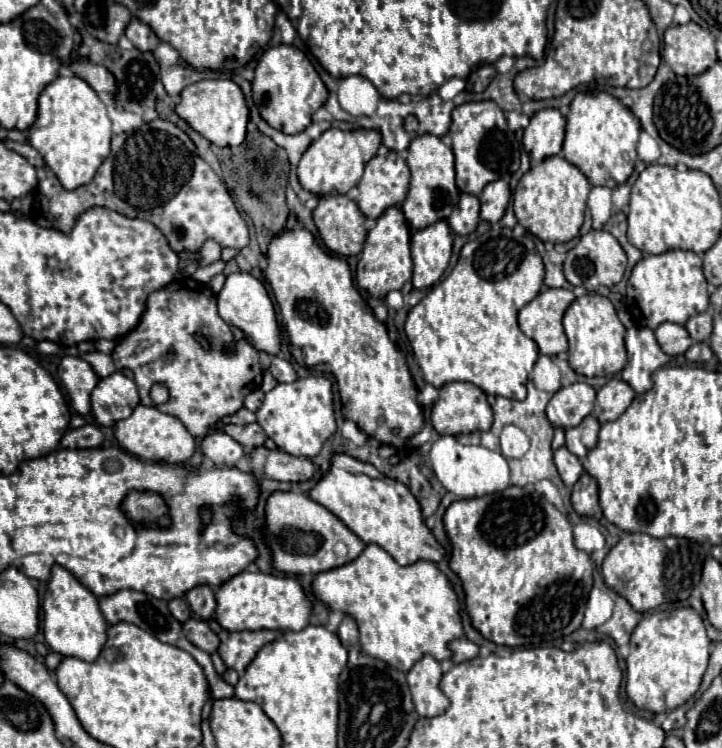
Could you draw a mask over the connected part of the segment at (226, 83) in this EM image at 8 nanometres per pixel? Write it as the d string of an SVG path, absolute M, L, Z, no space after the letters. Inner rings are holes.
M199 80L189 84L181 92L181 104L175 108L179 118L183 118L193 130L203 134L211 144L223 146L239 146L247 134L249 122L249 106L245 102L243 90L233 80Z

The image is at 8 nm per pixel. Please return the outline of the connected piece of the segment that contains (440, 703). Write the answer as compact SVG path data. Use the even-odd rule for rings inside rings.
M423 656L407 672L407 684L411 688L413 704L419 716L439 716L439 712L447 708L447 696L439 692L441 678L441 664L433 656Z

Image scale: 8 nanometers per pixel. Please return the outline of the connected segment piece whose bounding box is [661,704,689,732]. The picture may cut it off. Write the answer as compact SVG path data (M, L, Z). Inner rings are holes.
M685 704L683 708L671 710L671 712L665 716L661 728L663 728L665 732L669 732L669 730L673 730L673 728L681 728L681 726L685 724L685 710L687 710L687 708L689 708L689 704Z

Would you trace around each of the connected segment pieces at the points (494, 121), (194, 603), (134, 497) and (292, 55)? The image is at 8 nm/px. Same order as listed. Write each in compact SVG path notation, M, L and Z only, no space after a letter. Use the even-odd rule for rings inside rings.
M465 102L453 110L453 124L449 128L455 154L455 178L457 188L467 194L479 196L479 192L493 180L509 178L519 168L519 142L515 132L507 126L505 112L493 102Z
M197 586L191 592L187 592L187 602L191 606L191 610L203 618L203 620L211 620L217 600L215 600L215 592L211 590L211 586Z
M131 492L123 502L123 510L137 524L141 522L153 522L159 526L169 524L163 498L151 492Z
M279 44L265 50L257 62L253 100L259 106L259 112L267 120L267 124L281 132L297 134L311 124L311 114L325 104L327 88L309 58L299 48L295 48L293 44Z

